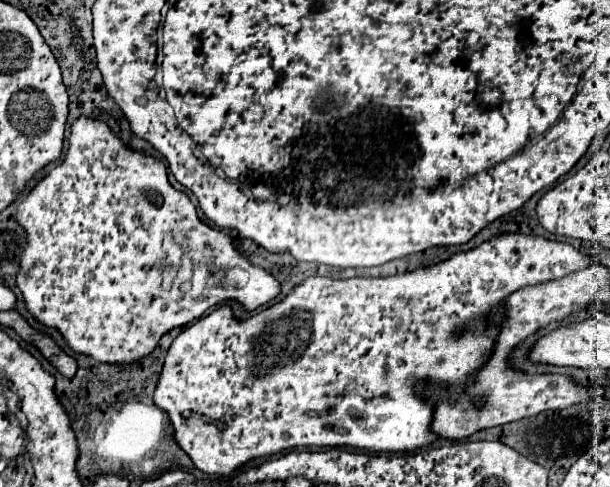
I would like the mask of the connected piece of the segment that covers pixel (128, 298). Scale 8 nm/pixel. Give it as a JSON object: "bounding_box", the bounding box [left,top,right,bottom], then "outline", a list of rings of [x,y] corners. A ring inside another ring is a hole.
{"bounding_box":[16,117,280,363],"outline":[[[80,117],[74,125],[72,125],[72,131],[70,131],[70,147],[66,151],[66,157],[60,165],[52,167],[48,171],[48,175],[38,181],[38,185],[30,191],[30,195],[24,199],[24,203],[20,205],[18,209],[18,223],[28,231],[28,245],[26,249],[22,251],[22,257],[20,257],[20,275],[16,277],[16,283],[24,295],[24,301],[26,301],[26,307],[28,311],[38,319],[42,321],[44,325],[48,327],[56,327],[64,339],[68,341],[68,345],[76,351],[76,353],[84,353],[84,355],[92,355],[94,359],[102,361],[102,363],[132,363],[148,353],[152,353],[152,349],[158,345],[160,337],[164,333],[168,333],[170,329],[174,327],[182,327],[182,325],[188,325],[196,319],[200,319],[210,307],[222,303],[222,301],[228,301],[228,299],[236,299],[240,301],[248,311],[256,309],[258,305],[264,305],[268,303],[270,299],[274,299],[278,293],[280,293],[280,283],[268,275],[262,267],[256,267],[256,265],[250,265],[234,247],[232,247],[232,241],[230,237],[224,233],[224,231],[218,231],[218,229],[212,229],[208,227],[206,223],[202,223],[196,215],[196,209],[194,209],[194,203],[190,201],[190,197],[184,193],[184,191],[178,191],[170,185],[168,181],[168,173],[166,173],[166,167],[154,159],[154,157],[148,157],[140,151],[134,151],[134,149],[128,149],[110,129],[108,125],[104,125],[102,121],[96,121],[96,119],[88,119],[88,117]],[[166,233],[172,233],[176,237],[176,243],[180,245],[182,249],[182,263],[176,265],[176,281],[172,283],[172,289],[164,289],[162,281],[162,267],[158,267],[156,263],[160,259],[164,259],[164,251],[162,251],[162,241],[164,241],[164,235]]]}

